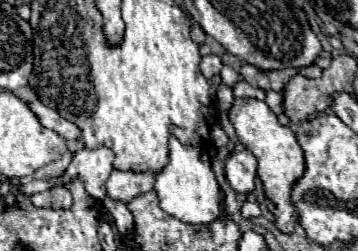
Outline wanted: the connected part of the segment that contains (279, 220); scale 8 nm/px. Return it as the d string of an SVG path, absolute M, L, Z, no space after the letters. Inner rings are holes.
M236 98L230 108L230 122L236 128L240 142L258 158L258 176L264 184L266 198L274 202L276 210L272 212L276 218L276 228L284 234L292 234L298 224L298 210L292 202L292 188L304 176L306 162L304 152L296 140L296 134L290 126L282 126L276 114L266 106L266 102L254 98Z

